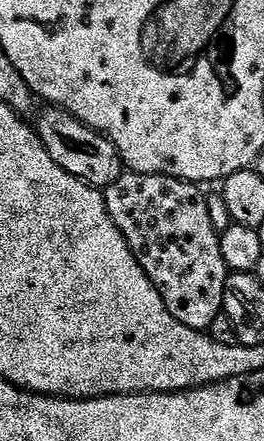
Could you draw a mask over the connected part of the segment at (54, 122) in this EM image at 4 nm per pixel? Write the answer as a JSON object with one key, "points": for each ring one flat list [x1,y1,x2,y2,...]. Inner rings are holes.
{"points":[[45,108,45,111,40,111,40,116,41,119,35,122,37,136,47,148,48,155,69,175,91,186,104,188,113,184,124,173,125,165,118,150,98,130,84,126,64,110,56,108]]}

